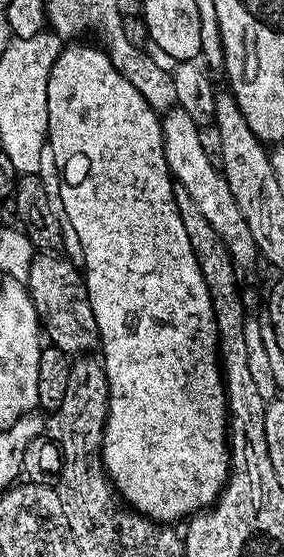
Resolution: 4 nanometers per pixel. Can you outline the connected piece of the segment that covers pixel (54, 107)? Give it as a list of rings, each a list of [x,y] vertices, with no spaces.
[[[73,41],[62,46],[61,56],[51,69],[51,77],[47,83],[47,121],[47,147],[52,155],[53,151],[57,151],[53,159],[61,166],[60,206],[71,221],[68,230],[79,233],[79,241],[83,245],[83,278],[85,286],[89,288],[91,309],[97,318],[97,332],[101,338],[99,355],[109,382],[109,416],[105,422],[105,437],[101,442],[101,463],[117,494],[132,510],[138,511],[146,519],[173,525],[176,524],[176,519],[188,520],[217,502],[225,484],[229,482],[231,448],[227,438],[227,404],[223,368],[219,362],[217,321],[207,281],[203,281],[203,273],[191,249],[187,229],[183,229],[183,217],[179,217],[175,201],[175,180],[169,173],[165,156],[161,119],[158,112],[153,111],[147,101],[143,101],[143,93],[139,93],[139,89],[135,89],[135,85],[131,85],[131,81],[127,81],[127,77],[123,77],[123,73],[115,69],[104,49],[97,45],[88,47],[85,41]]]

